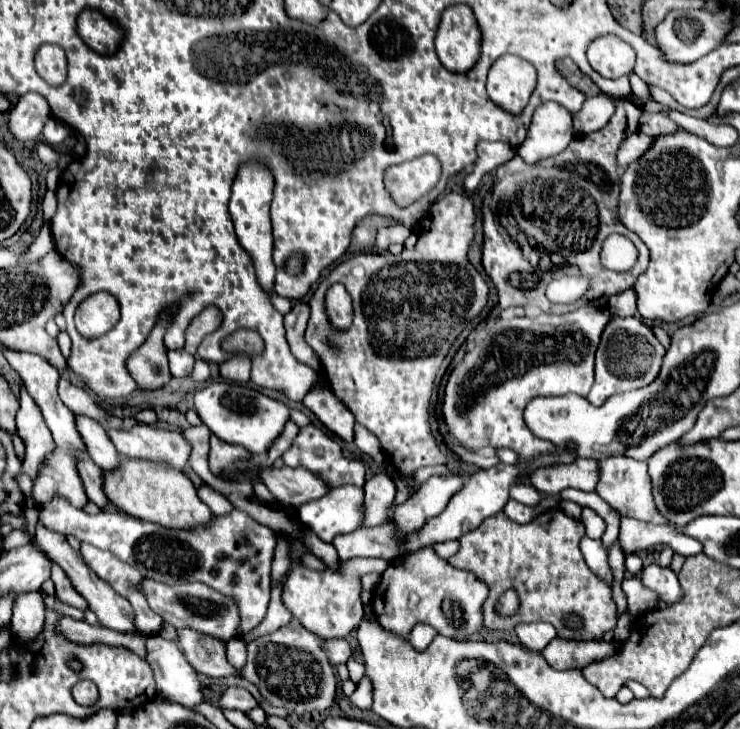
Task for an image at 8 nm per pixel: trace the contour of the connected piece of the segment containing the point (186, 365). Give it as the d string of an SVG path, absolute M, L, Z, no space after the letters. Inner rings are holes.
M171 350L169 352L169 368L175 378L187 376L193 368L193 362L195 362L195 358L191 354L187 354L185 350Z

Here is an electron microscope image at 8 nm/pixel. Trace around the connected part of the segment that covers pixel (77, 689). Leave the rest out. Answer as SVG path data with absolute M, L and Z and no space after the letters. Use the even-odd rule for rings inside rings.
M81 680L73 686L73 698L83 706L91 706L97 700L97 686L89 680Z

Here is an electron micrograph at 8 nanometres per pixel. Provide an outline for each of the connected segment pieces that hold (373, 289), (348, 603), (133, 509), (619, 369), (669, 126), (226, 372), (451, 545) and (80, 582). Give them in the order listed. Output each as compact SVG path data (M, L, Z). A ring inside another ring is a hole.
M447 194L441 196L429 212L419 220L413 228L413 234L405 240L403 252L395 258L393 254L359 254L341 264L337 264L329 276L319 284L309 300L311 316L305 332L307 344L317 352L321 360L323 374L331 386L331 390L339 396L341 402L351 410L355 422L373 432L389 462L403 472L409 480L413 470L429 464L447 464L455 460L451 452L447 452L431 434L429 416L431 410L431 392L435 388L435 376L439 366L461 334L463 326L475 318L485 302L487 302L487 284L483 276L467 262L467 250L473 240L473 200L465 194ZM331 284L343 284L353 298L353 328L343 332L327 330L327 316L323 308L323 296ZM429 344L435 344L433 352L429 352Z
M351 558L349 562L339 562L337 570L331 570L331 568L311 570L297 564L285 580L281 598L285 608L291 610L291 614L307 630L313 630L325 640L345 638L361 622L361 608L363 608L361 578L367 572L383 572L387 566L389 566L387 560L377 560L377 558Z
M133 458L133 460L123 460L121 470L117 470L117 474L105 474L103 470L101 474L103 474L103 490L107 500L129 516L135 516L147 522L157 522L167 528L189 528L189 526L193 528L197 524L207 524L213 518L213 512L207 508L207 504L199 500L193 482L181 470L173 470L173 466L153 466L153 462L137 462Z
M635 316L613 318L601 336L601 344L599 344L597 360L595 360L595 384L587 400L595 406L601 406L613 394L647 386L659 374L663 354L665 354L665 348L659 344L653 332L639 318ZM607 370L611 374L607 374Z
M643 112L641 122L639 122L639 130L649 134L649 136L659 136L659 134L669 134L669 132L677 132L681 130L675 122L671 122L669 118L663 118L663 114L651 114L651 112Z
M233 356L219 366L219 372L225 380L233 382L249 382L251 378L251 360L245 356Z
M449 540L449 542L435 544L433 548L435 548L435 552L437 552L443 560L449 560L451 554L457 554L457 550L459 550L459 542L457 542L457 540Z
M39 522L39 524L37 524L35 540L37 540L37 544L41 546L41 550L45 550L45 554L49 554L49 556L65 570L65 574L69 576L69 580L71 580L71 584L75 586L75 590L87 598L87 602L89 602L91 610L97 614L101 626L113 628L113 630L119 630L119 632L135 632L135 628L133 628L133 608L131 608L131 604L129 604L125 598L121 598L107 582L99 580L99 578L93 574L93 570L87 568L87 564L83 562L81 554L75 552L75 550L69 546L69 542L67 542L67 538L65 538L63 534L57 534L57 532L53 532L53 530L45 530L45 526L41 526L41 522Z

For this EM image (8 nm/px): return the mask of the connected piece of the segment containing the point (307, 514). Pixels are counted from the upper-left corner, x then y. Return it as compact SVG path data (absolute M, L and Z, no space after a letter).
M339 486L329 490L325 498L317 498L317 502L305 502L305 506L297 508L297 518L311 526L311 530L325 542L331 542L335 534L347 534L361 528L361 518L365 518L365 492L357 486Z

